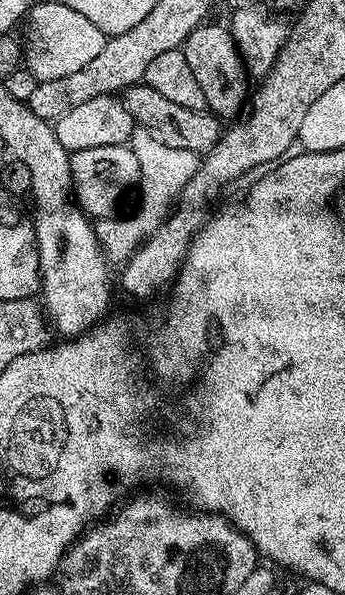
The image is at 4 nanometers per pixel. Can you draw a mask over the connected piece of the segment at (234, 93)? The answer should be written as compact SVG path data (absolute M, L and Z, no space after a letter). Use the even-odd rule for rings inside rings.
M202 24L196 27L183 42L181 49L185 61L189 64L189 69L193 71L193 77L197 79L197 85L201 87L205 96L207 110L224 119L225 117L234 119L236 117L234 114L239 109L240 111L244 109L245 99L248 97L249 74L243 65L239 50L235 47L234 40L231 39L230 31L224 25L223 27L209 25ZM243 97L245 97L244 102Z

